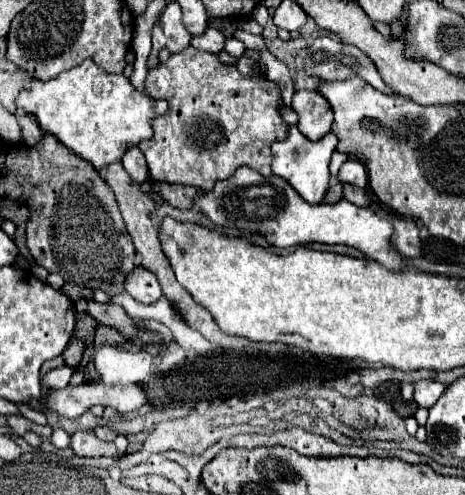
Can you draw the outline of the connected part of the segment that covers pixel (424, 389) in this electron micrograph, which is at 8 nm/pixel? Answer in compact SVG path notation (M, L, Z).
M421 380L419 384L415 384L415 402L423 408L431 408L431 404L435 404L435 400L439 400L439 396L445 392L445 386L433 380Z

